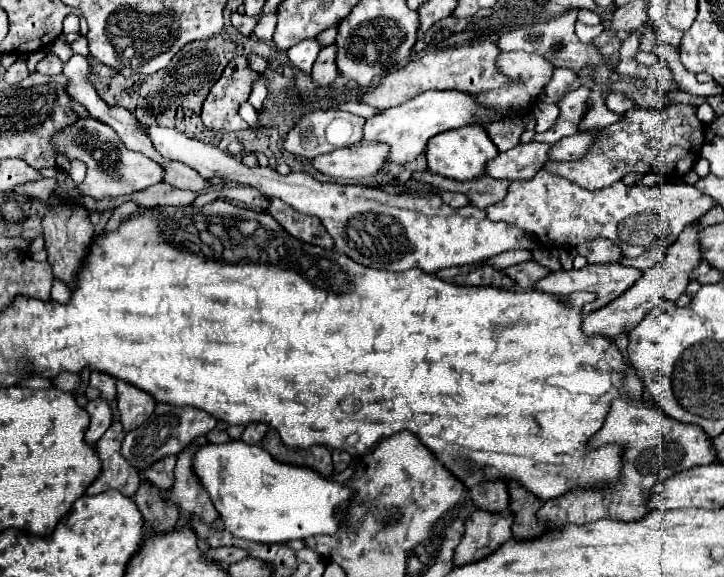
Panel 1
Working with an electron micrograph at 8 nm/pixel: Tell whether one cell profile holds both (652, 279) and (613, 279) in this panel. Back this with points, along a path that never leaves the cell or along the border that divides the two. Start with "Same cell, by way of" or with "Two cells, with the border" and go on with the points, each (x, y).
Two cells, with the border (584, 315), (596, 312), (619, 298), (621, 294), (627, 292), (631, 286), (635, 285), (635, 282), (640, 280), (643, 272)

